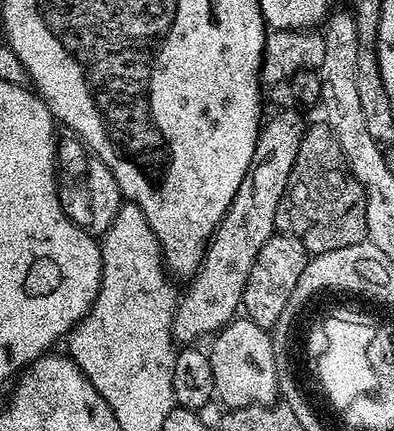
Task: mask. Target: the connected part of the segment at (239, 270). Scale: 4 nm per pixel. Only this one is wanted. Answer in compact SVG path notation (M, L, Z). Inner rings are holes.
M293 108L280 109L269 121L267 118L263 122L254 147L254 159L250 159L250 167L226 215L208 242L204 262L187 282L188 290L182 293L172 314L172 335L177 342L196 343L199 337L219 333L241 308L246 279L250 279L250 267L254 267L262 243L277 232L278 203L286 191L290 171L294 171L294 159L298 159L298 147L304 137L306 120L299 108Z

